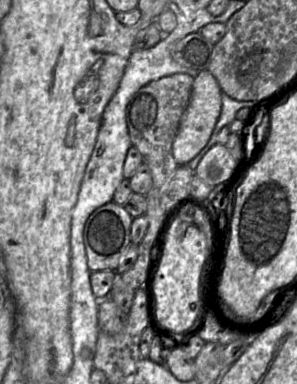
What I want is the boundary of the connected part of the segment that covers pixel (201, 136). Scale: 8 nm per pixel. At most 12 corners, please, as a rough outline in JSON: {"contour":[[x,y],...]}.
{"contour":[[202,70],[173,143],[178,166],[208,144],[222,110],[216,78]]}

